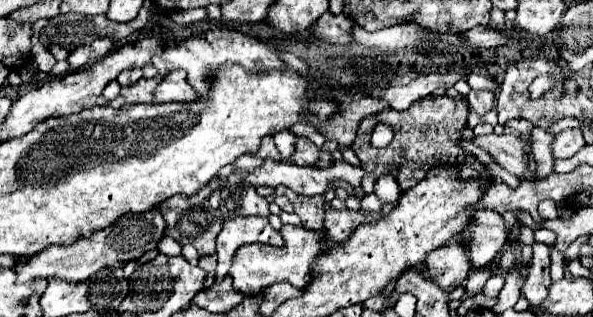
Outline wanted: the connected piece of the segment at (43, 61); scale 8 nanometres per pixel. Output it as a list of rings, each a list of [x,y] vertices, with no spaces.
[[[35,33],[32,39],[32,61],[39,67],[40,71],[49,73],[51,69],[54,67],[54,65],[57,63],[57,60],[49,51],[43,49],[43,47],[39,45],[38,41],[39,35]]]

